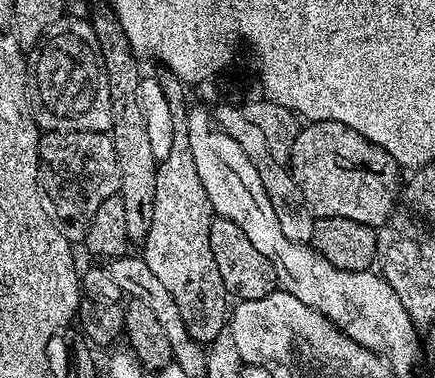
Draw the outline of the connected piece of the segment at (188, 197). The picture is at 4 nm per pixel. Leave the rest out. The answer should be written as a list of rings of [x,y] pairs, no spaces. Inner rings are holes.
[[[189,104],[178,107],[169,107],[172,118],[172,146],[167,157],[159,160],[156,173],[155,210],[152,212],[152,224],[148,237],[142,244],[141,258],[148,269],[159,278],[164,289],[176,301],[181,320],[185,323],[186,332],[195,342],[209,345],[226,329],[230,312],[230,297],[224,285],[220,269],[212,254],[209,234],[211,221],[214,218],[208,193],[201,184],[200,175],[196,170],[196,161],[193,160],[192,145],[189,144],[188,111]]]

